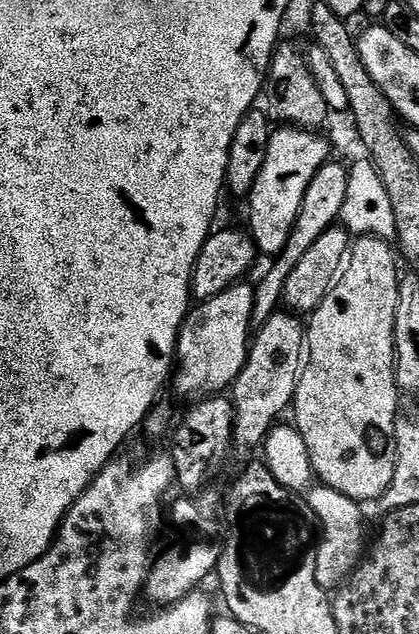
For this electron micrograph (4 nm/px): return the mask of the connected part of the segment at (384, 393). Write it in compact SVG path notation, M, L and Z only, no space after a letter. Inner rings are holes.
M370 236L360 237L352 245L349 251L349 257L335 285L332 286L331 290L325 296L323 303L310 315L309 321L311 321L311 326L309 322L305 330L305 354L307 359L299 375L299 382L295 385L295 401L293 403L295 419L293 419L293 425L305 440L305 448L309 454L314 477L322 485L333 488L360 504L368 504L367 502L373 501L374 498L375 501L382 499L384 492L389 488L389 484L393 480L393 472L395 471L395 424L397 415L400 413L398 410L401 391L398 382L395 380L395 337L393 336L393 320L397 312L397 288L399 287L401 266L397 261L396 251L391 246L392 243L390 241Z

